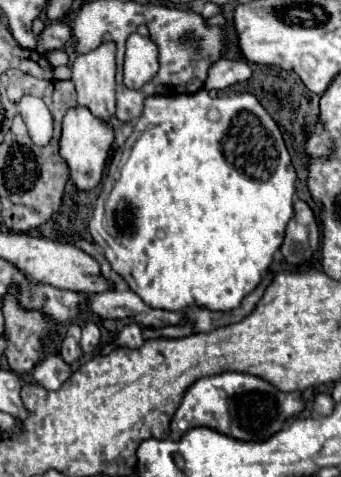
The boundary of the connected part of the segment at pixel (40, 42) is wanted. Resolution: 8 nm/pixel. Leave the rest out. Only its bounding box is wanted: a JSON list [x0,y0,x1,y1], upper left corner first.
[37,22,73,52]

